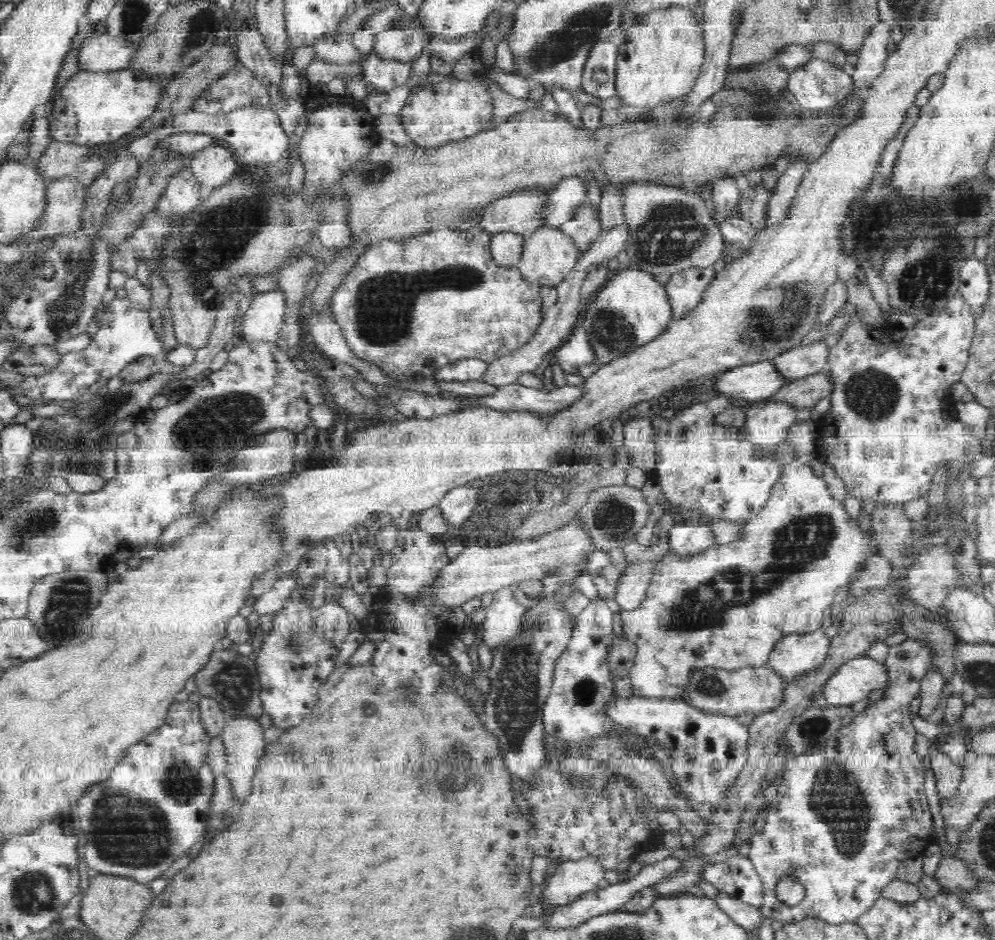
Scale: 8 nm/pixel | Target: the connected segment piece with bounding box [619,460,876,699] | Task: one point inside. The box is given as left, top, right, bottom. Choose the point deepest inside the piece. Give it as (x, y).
(801, 547)

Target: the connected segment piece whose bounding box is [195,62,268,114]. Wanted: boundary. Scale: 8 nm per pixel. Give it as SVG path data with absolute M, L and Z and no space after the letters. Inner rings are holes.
M237 62L198 99L195 108L208 114L222 114L248 104L266 106L268 92L248 68Z

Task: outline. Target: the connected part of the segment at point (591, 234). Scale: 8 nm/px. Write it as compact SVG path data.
M586 202L576 210L572 218L560 224L558 229L576 243L581 253L586 252L592 241L600 235L598 212Z

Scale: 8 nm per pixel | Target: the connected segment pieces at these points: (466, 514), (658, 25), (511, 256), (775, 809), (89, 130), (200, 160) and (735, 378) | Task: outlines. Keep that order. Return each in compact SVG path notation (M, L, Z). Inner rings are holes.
M467 485L457 486L439 502L441 511L452 526L458 528L468 518L472 518L476 514L483 496L483 489Z
M678 7L650 11L643 14L635 25L624 30L624 40L617 46L614 91L620 104L627 105L630 111L640 112L662 106L692 90L700 74L702 60L704 60L704 39L695 14Z
M503 232L491 235L491 255L502 267L516 267L520 262L528 234Z
M907 640L889 648L889 654L883 662L886 673L886 686L883 690L883 697L875 703L869 703L865 710L853 716L853 720L848 725L842 725L836 734L832 734L826 740L826 746L822 750L814 750L812 754L789 755L789 759L784 762L782 777L777 781L778 789L776 798L770 800L770 806L767 806L767 823L761 834L752 836L747 843L746 853L756 867L758 874L763 882L763 904L760 911L771 920L796 922L797 919L812 917L823 918L832 923L854 921L860 914L868 910L870 906L881 896L882 889L886 888L896 876L896 869L908 859L914 859L921 856L924 848L933 841L932 830L934 828L933 819L927 801L927 794L924 790L924 772L925 769L922 760L914 753L914 736L916 730L912 725L912 714L910 714L910 702L919 695L921 677L929 671L931 652L926 646ZM781 876L790 876L794 881L800 882L805 888L806 897L802 902L794 906L787 906L778 900L775 890L776 884Z
M124 69L114 73L78 71L52 92L52 111L48 118L51 141L92 146L117 140L138 127L158 102L166 82L158 83L138 77Z
M220 141L197 153L191 168L204 189L202 199L214 186L228 181L235 174L240 164L236 163L234 157L237 157L236 151Z
M766 358L726 370L713 384L713 388L717 394L754 401L767 400L786 383L787 375L777 369L773 359Z

